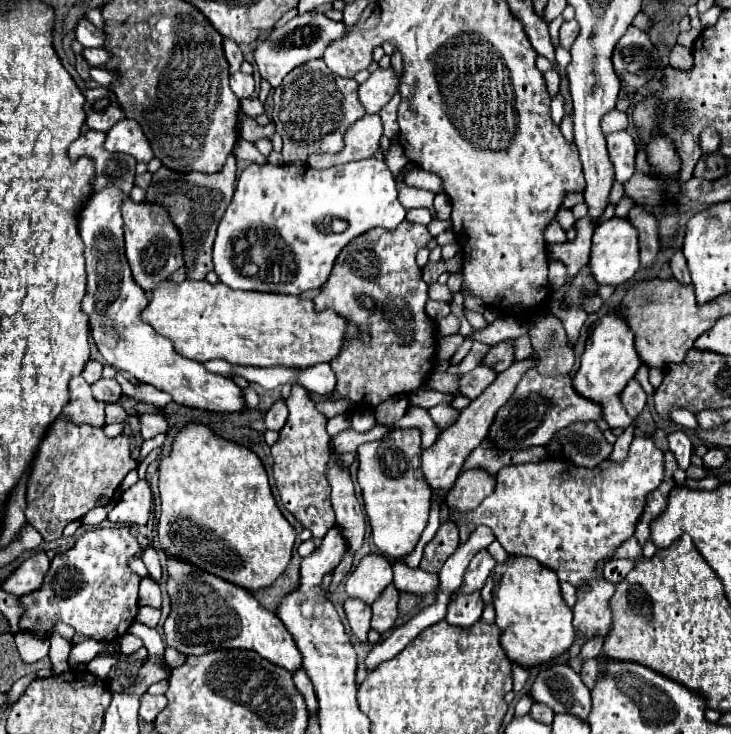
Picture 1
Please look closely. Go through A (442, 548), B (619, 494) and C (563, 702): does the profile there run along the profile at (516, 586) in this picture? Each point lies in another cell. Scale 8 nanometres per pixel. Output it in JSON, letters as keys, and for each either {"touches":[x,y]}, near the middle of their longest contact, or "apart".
{"A":"apart","B":{"touches":[539,562]},"C":{"touches":[547,661]}}

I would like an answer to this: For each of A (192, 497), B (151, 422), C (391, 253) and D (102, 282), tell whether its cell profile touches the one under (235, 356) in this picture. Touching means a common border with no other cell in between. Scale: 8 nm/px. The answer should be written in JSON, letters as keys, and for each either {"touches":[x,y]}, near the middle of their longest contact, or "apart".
{"A":"apart","B":"apart","C":{"touches":[339,316]},"D":{"touches":[163,335]}}

